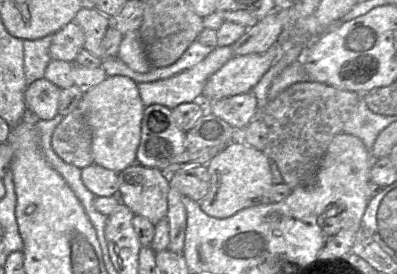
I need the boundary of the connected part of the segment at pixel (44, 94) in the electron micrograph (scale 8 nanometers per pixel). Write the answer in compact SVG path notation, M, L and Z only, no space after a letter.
M46 78L28 85L24 94L30 114L41 120L50 120L58 114L61 89Z

